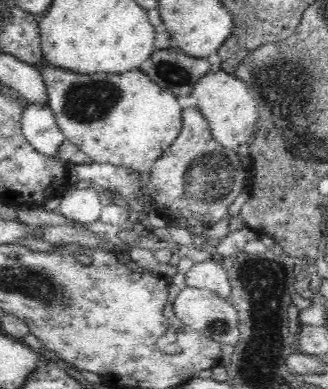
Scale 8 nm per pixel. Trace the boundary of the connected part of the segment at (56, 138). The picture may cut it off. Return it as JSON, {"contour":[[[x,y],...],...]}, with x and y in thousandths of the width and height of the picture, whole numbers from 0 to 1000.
{"contour":[[[85,265],[64,301],[67,344],[131,398],[177,404],[177,378],[201,360],[168,293],[143,265]]]}

